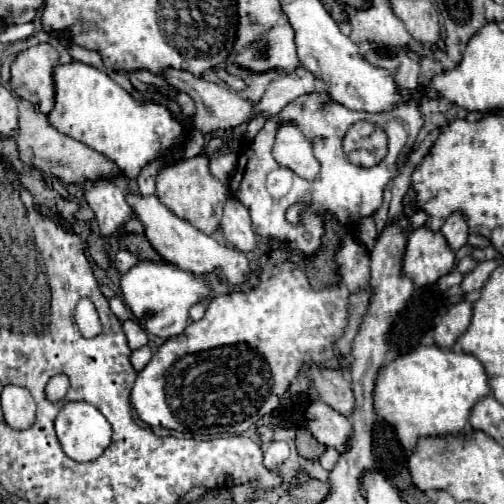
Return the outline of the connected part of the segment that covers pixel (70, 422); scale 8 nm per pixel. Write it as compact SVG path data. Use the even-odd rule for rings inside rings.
M68 402L56 417L56 433L68 457L74 461L92 461L110 445L112 427L92 405Z

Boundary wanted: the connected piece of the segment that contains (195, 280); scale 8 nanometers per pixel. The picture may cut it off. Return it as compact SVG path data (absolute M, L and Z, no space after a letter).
M140 261L130 271L126 271L120 279L120 291L124 303L130 307L136 321L148 333L162 339L180 335L186 329L190 307L208 297L210 293L204 277L182 271L172 263L154 263L154 261Z

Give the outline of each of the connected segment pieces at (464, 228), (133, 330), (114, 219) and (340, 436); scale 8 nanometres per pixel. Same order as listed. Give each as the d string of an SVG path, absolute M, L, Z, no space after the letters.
M452 213L446 223L442 225L440 233L444 235L448 247L452 251L458 251L462 245L466 245L466 239L468 239L468 225L466 225L466 219L462 213Z
M132 319L122 321L122 329L124 329L124 335L126 335L126 341L128 341L130 349L140 349L148 343L146 331L136 321L132 321Z
M100 179L86 187L86 201L90 209L96 213L96 221L104 237L116 235L128 219L136 217L134 209L130 207L124 193L116 187L114 181Z
M312 399L304 411L304 419L308 431L316 437L318 443L334 447L340 453L346 449L348 437L352 433L352 425L346 415L338 413L320 399Z

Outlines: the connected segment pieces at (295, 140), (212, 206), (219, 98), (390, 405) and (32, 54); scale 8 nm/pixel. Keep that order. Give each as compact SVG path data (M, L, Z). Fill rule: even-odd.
M294 121L280 123L272 155L280 165L290 167L304 179L314 179L320 171L320 163L312 155L312 143L302 135Z
M212 137L208 143L206 143L206 149L194 157L194 159L188 159L188 161L180 161L180 163L174 163L174 165L168 165L164 167L160 173L158 173L158 179L156 179L156 195L158 199L180 219L188 221L190 225L194 225L198 231L206 233L206 235L212 235L218 227L220 227L220 219L222 219L222 207L228 199L228 187L222 185L208 169L210 165L210 159L222 149L224 141L220 137Z
M168 67L168 69L162 71L162 79L164 79L168 85L172 85L174 89L184 91L184 93L188 93L188 95L194 99L194 103L196 103L196 107L198 107L198 115L194 115L192 121L194 121L194 129L198 129L202 135L212 133L212 131L218 131L218 129L238 127L238 125L250 121L250 119L256 115L256 103L254 103L254 101L244 99L244 97L240 97L236 91L230 91L230 89L220 87L220 85L216 85L216 83L208 83L208 81L204 81L202 77L194 77L194 75L188 73L188 71Z
M416 345L406 355L400 355L382 367L374 385L374 413L378 419L384 419L398 433L404 449L412 451L416 441L424 435L446 435L446 433L466 433L468 415L474 403L490 393L488 377L484 375L482 363L468 353L456 353L452 349L442 349L438 345Z
M38 43L18 53L12 63L12 91L18 97L34 101L44 113L54 107L54 67L58 65L58 51L50 43Z

